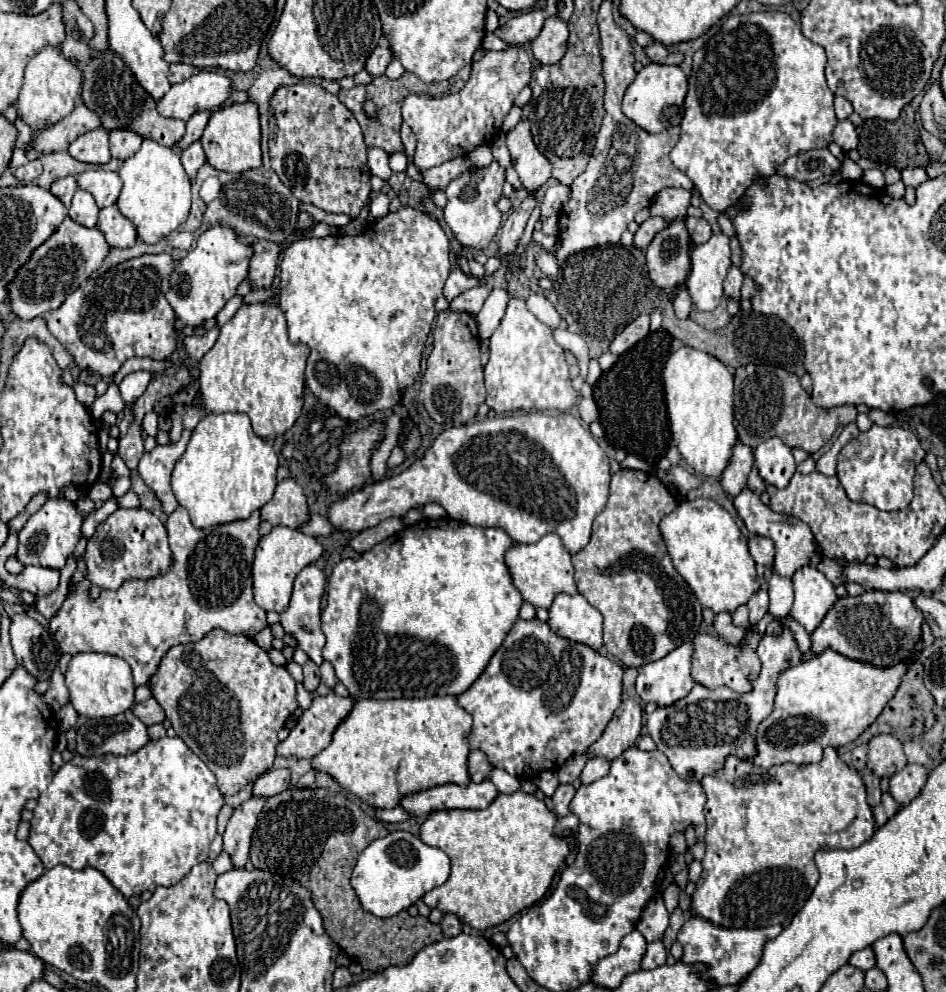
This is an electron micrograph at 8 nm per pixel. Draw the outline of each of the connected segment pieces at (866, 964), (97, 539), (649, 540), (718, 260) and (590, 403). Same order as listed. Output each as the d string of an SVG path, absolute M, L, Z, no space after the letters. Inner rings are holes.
M868 946L868 948L864 948L864 950L854 952L854 954L852 954L852 958L850 958L850 964L852 964L852 966L856 966L856 968L860 968L862 972L864 972L864 970L874 968L874 966L876 966L874 950Z
M118 508L108 516L96 530L96 534L88 540L86 552L86 576L92 582L92 598L100 594L100 590L118 590L124 580L130 578L152 578L170 568L170 548L166 538L164 524L148 510L142 508Z
M618 470L616 474L612 474L610 498L604 510L594 520L590 542L584 550L572 556L578 592L602 612L604 646L608 654L616 656L624 666L640 668L664 658L680 644L692 642L702 624L702 606L692 594L686 580L674 568L660 534L662 518L668 516L676 506L676 496L656 474L640 470Z
M714 234L706 244L694 246L692 270L686 288L698 310L714 310L722 298L722 282L732 266L730 238Z
M582 398L580 400L580 416L582 416L584 422L598 420L598 406L592 398Z

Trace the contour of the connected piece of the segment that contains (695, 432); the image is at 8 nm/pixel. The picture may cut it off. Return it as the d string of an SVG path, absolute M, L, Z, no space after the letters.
M692 346L676 350L662 372L670 430L682 458L704 476L720 476L738 438L734 430L734 376L716 358Z

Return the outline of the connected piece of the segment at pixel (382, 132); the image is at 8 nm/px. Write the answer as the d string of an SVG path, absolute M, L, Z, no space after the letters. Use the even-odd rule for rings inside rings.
M466 64L466 66L464 66L456 76L452 76L450 80L446 80L446 82L434 82L434 84L422 82L422 80L420 80L418 76L414 76L412 72L404 72L398 80L392 80L392 78L388 78L388 76L382 74L382 76L378 76L378 78L374 78L372 84L368 84L368 86L356 86L356 88L352 88L352 90L340 90L338 98L342 100L342 104L346 104L346 106L354 112L356 120L360 122L362 132L364 132L364 138L366 138L366 146L376 146L376 148L382 148L382 150L386 150L388 154L392 154L392 152L404 150L402 140L400 140L400 124L402 124L402 116L400 116L400 110L398 110L400 104L402 104L402 100L404 100L408 94L442 96L442 94L458 92L458 90L464 88L466 80L470 78L470 72L472 72L472 64ZM366 98L372 100L372 102L378 106L378 122L366 120L366 116L364 116L364 112L362 112L362 104L364 104Z

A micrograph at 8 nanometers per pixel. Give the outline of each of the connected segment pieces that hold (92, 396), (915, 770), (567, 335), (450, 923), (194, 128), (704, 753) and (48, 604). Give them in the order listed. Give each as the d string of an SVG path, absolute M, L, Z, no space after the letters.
M74 384L74 392L76 392L76 400L86 406L86 404L92 404L96 400L96 392L94 392L94 386L88 386L88 384Z
M906 764L900 772L890 778L890 794L902 806L910 804L916 796L920 796L928 778L928 770L920 764Z
M560 328L554 330L554 338L556 338L556 342L558 342L562 348L570 350L570 352L576 356L578 366L580 366L580 374L586 376L586 372L588 372L588 362L590 362L586 342L584 342L578 334L572 334L572 332L560 330Z
M444 914L442 922L440 922L442 930L444 930L444 936L446 938L452 938L452 936L458 936L462 932L462 922L458 920L456 914Z
M212 108L210 112L196 112L196 114L188 120L188 124L186 124L186 134L184 134L184 138L176 144L176 150L184 150L184 148L188 148L194 140L198 140L198 138L202 136L202 132L204 132L204 128L206 128L210 116L212 116L214 112L218 112L218 108Z
M780 618L780 632L762 636L756 654L762 662L762 672L750 680L750 692L738 694L726 686L710 690L702 684L694 684L692 692L686 698L674 702L672 706L658 708L648 716L648 734L656 742L658 750L670 760L672 768L682 780L700 782L706 774L714 776L714 772L722 768L722 760L726 760L726 756L734 754L740 760L752 760L758 754L754 732L774 708L776 680L786 668L804 662L804 656L798 650L798 642L792 630L784 624L784 618Z
M70 556L70 560L68 560L68 568L62 568L60 586L58 586L50 596L36 596L34 608L36 608L44 618L54 616L54 612L58 610L58 606L64 602L64 596L66 596L66 590L68 590L68 582L70 582L74 570L76 570L76 558Z

